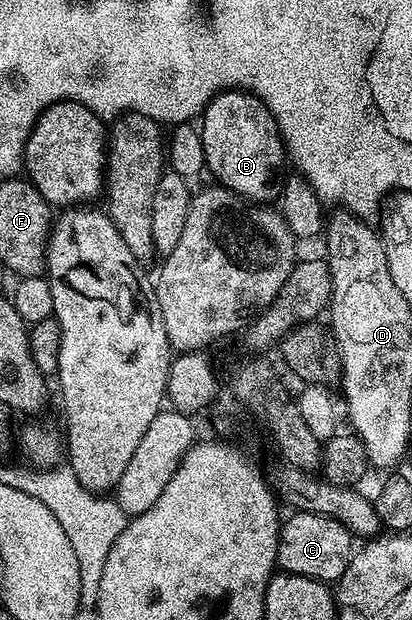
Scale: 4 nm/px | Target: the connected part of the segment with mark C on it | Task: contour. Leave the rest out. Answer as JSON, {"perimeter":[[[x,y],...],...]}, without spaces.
{"perimeter":[[[298,511],[296,513],[290,514],[290,519],[287,518],[281,524],[281,530],[277,536],[277,567],[280,568],[282,572],[288,573],[290,575],[302,575],[303,577],[307,577],[308,579],[319,579],[322,581],[336,581],[340,579],[341,575],[347,569],[347,565],[349,564],[351,558],[351,552],[355,547],[355,539],[354,536],[350,535],[349,531],[346,527],[342,525],[339,521],[335,521],[331,517],[327,517],[326,515],[316,515],[315,513],[311,513],[310,511]]]}

